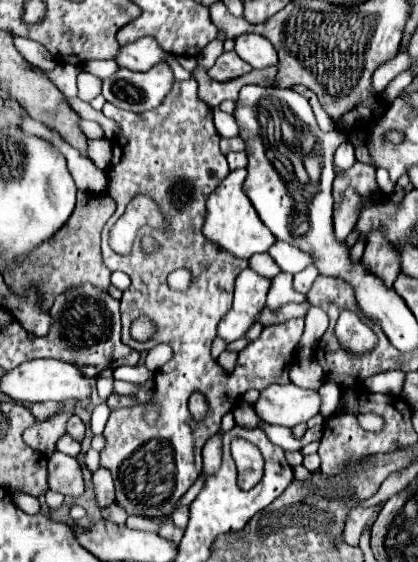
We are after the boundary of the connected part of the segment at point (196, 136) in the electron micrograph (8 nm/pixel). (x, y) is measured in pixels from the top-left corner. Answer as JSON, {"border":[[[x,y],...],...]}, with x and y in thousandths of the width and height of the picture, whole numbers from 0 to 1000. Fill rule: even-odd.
{"border":[[[457,139],[447,146],[419,146],[400,178],[390,178],[371,196],[323,203],[285,196],[256,181],[246,189],[246,203],[289,224],[280,246],[304,246],[289,260],[285,288],[275,256],[270,285],[256,299],[261,345],[280,359],[280,374],[242,413],[251,473],[261,480],[289,480],[313,495],[313,509],[294,516],[294,530],[287,532],[289,603],[330,626],[356,625],[380,610],[404,612],[414,637],[376,658],[376,701],[366,705],[380,722],[376,751],[347,751],[342,722],[309,722],[266,733],[246,769],[256,794],[242,804],[237,829],[266,840],[280,875],[275,893],[309,918],[404,922],[419,897],[481,843],[486,794],[522,769],[533,737],[543,737],[591,694],[629,694],[644,683],[696,680],[696,630],[706,648],[706,616],[725,594],[725,566],[634,580],[629,594],[572,626],[557,665],[538,665],[529,658],[529,651],[505,637],[505,612],[514,605],[524,569],[553,552],[562,495],[596,473],[596,466],[562,459],[486,416],[495,352],[548,310],[543,285],[524,267],[510,196],[476,174],[471,146]],[[328,345],[347,345],[376,359],[395,384],[400,413],[392,416],[349,400],[337,422],[328,422],[328,441],[285,456],[261,441],[256,416]],[[347,416],[380,431],[380,448],[366,456],[342,452],[337,425]],[[423,477],[447,477],[457,484],[457,505],[443,520],[409,516],[400,505],[400,491]],[[333,562],[356,562],[376,573],[380,594],[371,594],[364,607],[330,610],[313,601],[311,580]],[[462,698],[481,698],[495,708],[500,733],[490,751],[471,751],[452,737],[447,715]]]}

